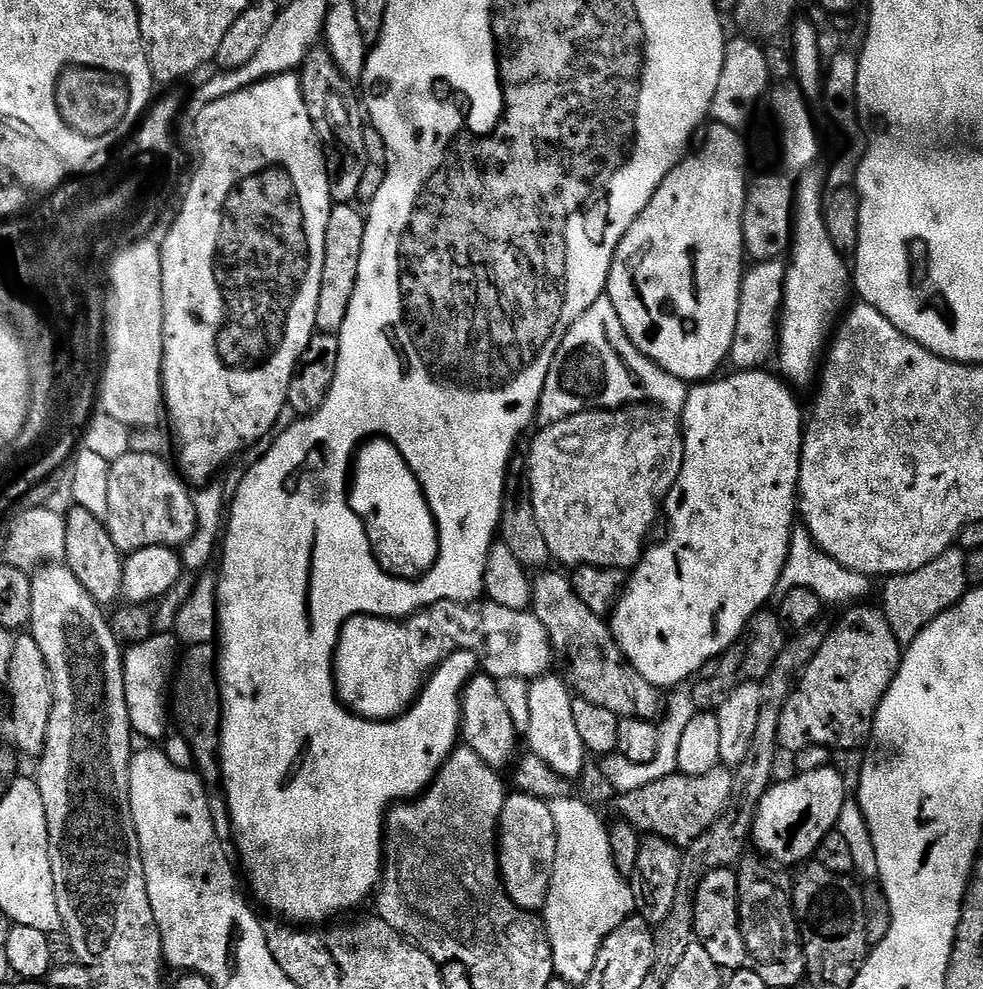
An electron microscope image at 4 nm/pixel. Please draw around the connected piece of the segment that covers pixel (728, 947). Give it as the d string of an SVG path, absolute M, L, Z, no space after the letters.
M731 867L715 868L705 874L696 888L695 939L722 970L743 968L749 963L748 947L740 929L740 881Z

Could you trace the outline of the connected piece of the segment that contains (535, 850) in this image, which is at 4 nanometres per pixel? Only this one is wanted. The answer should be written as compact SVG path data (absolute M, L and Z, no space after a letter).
M519 790L513 793L513 796L512 793L505 795L500 815L500 875L509 898L518 907L527 912L539 913L550 890L550 878L556 857L556 823L554 814L550 814L545 801Z

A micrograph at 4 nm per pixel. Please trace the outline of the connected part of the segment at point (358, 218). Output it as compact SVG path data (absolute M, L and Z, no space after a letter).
M333 203L330 222L326 222L326 254L322 262L322 290L318 290L316 332L338 334L346 322L346 310L350 310L350 298L354 298L358 278L365 219L365 213L351 203Z

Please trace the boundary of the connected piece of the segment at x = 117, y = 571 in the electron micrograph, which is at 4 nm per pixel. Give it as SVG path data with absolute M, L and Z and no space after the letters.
M77 506L70 508L64 516L66 540L64 560L68 569L78 578L78 582L86 586L90 595L101 606L108 606L115 596L121 595L125 557L118 550L118 546L114 546L114 538L110 538L103 519Z

